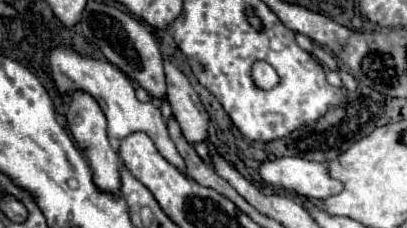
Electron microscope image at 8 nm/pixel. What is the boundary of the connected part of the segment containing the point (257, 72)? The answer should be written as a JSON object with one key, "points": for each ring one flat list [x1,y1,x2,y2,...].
{"points":[[256,62,252,66,252,80,254,80,256,88,270,90,270,88,274,88,278,84,278,74,268,62]]}

